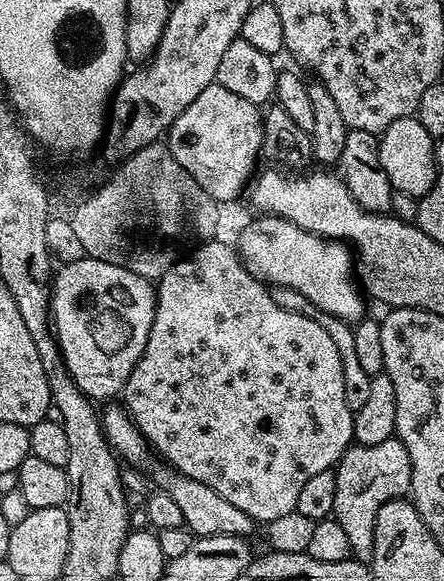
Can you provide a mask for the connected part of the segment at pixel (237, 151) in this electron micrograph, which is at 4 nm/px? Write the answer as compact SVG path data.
M217 84L204 88L204 92L200 92L200 96L196 96L196 100L192 100L192 104L188 104L188 108L184 108L184 112L180 112L178 119L170 125L168 145L176 164L180 164L180 168L184 168L184 172L188 172L188 176L192 176L192 180L196 180L196 184L200 184L200 188L204 188L215 202L225 204L232 201L241 190L243 193L262 154L262 115L259 107L236 96L236 92L228 92L228 88Z

